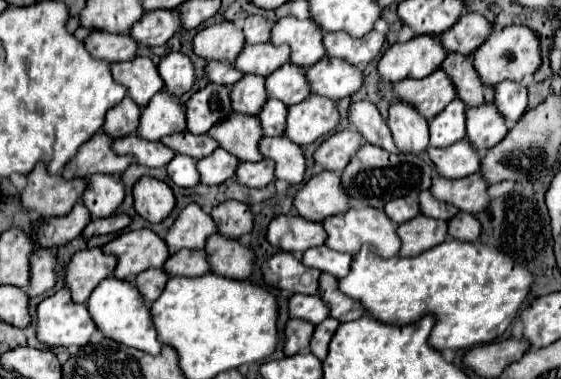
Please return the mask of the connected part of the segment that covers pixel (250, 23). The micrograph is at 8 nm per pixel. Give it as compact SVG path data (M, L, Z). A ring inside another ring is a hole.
M247 16L243 24L243 34L247 44L261 44L269 42L269 30L271 24L263 16Z

